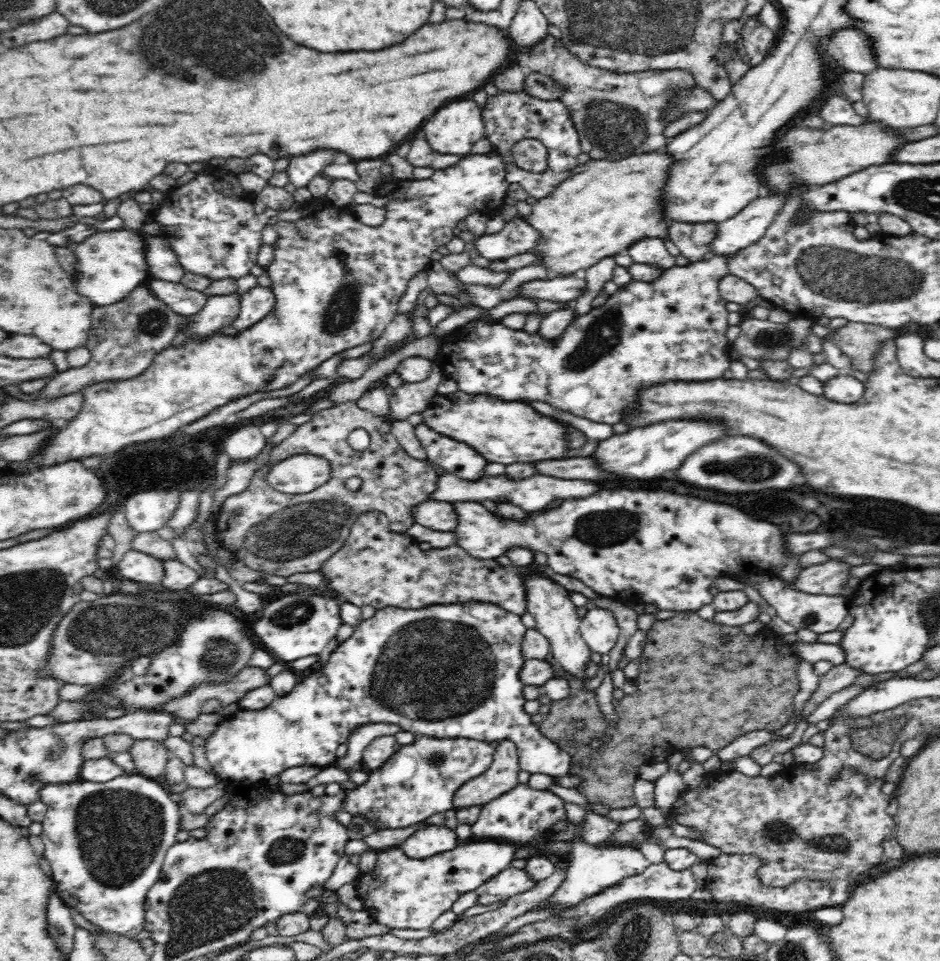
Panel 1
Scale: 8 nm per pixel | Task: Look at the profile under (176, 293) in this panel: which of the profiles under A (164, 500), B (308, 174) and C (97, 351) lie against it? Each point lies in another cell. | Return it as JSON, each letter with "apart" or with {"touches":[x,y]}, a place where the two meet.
{"A":"apart","B":"apart","C":{"touches":[162,301]}}

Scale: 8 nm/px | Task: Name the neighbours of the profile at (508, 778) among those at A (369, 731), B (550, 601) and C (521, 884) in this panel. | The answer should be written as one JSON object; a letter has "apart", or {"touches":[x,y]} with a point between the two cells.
{"A":"apart","B":"apart","C":"apart"}

